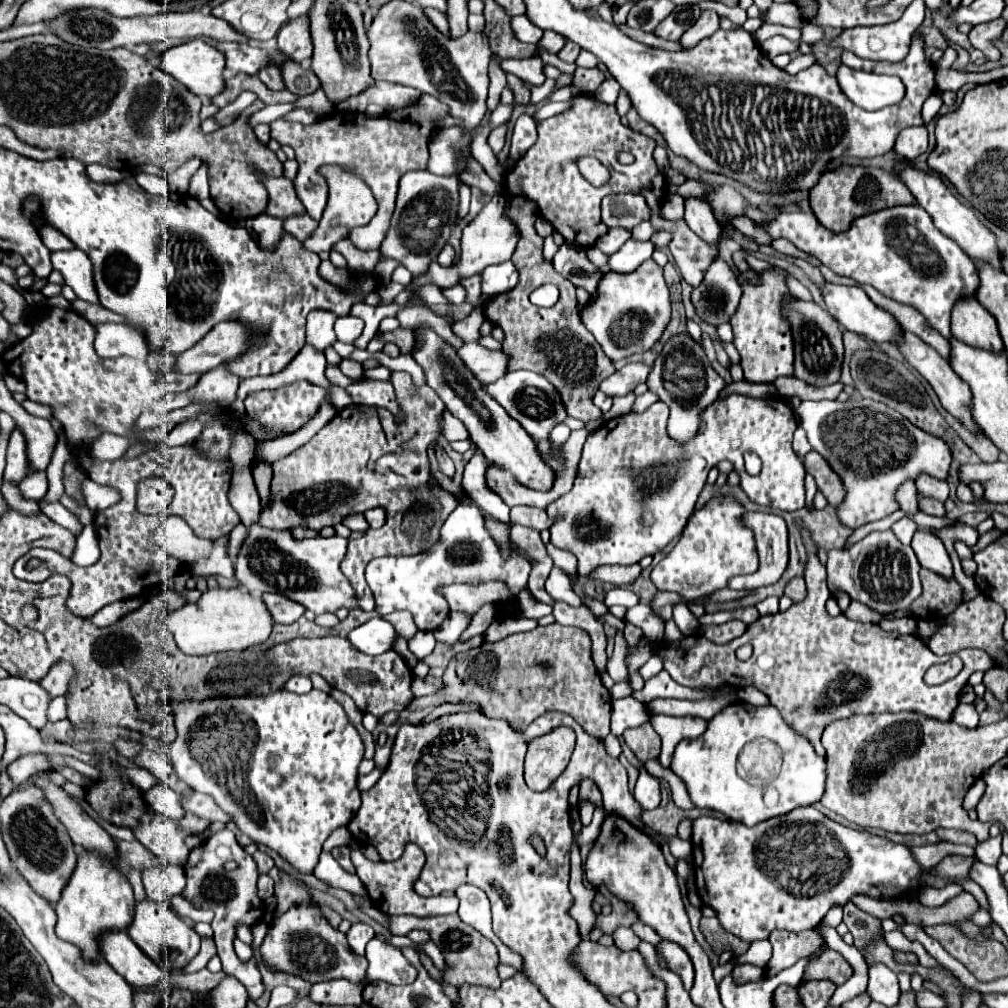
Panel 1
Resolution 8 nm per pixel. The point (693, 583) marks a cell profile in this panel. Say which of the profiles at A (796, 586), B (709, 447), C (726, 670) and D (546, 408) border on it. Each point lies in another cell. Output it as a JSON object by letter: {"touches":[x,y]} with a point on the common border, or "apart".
{"A":"apart","B":{"touches":[686,524]},"C":"apart","D":"apart"}

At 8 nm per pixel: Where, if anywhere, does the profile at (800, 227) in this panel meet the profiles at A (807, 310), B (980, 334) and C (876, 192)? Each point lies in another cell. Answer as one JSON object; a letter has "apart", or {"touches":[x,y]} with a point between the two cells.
{"A":"apart","B":{"touches":[951,313]},"C":{"touches":[858,216]}}

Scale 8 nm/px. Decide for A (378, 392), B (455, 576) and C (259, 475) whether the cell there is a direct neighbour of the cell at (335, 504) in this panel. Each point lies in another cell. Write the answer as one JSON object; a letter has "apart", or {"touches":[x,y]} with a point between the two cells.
{"A":{"touches":[365,404]},"B":{"touches":[418,552]},"C":{"touches":[269,488]}}

